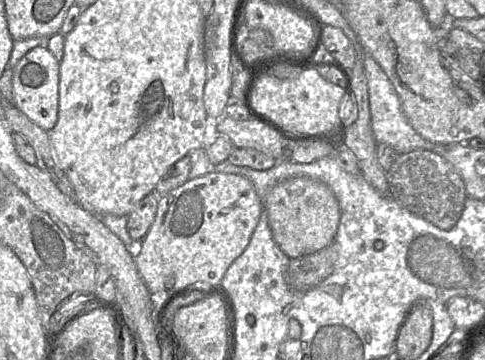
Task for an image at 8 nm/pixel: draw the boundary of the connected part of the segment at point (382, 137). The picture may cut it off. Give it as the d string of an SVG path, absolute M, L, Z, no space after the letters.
M365 55L363 63L368 83L371 127L377 144L384 143L389 145L398 155L406 154L415 150L439 152L440 147L447 145L433 143L420 136L404 116L398 94L382 68L369 55Z

